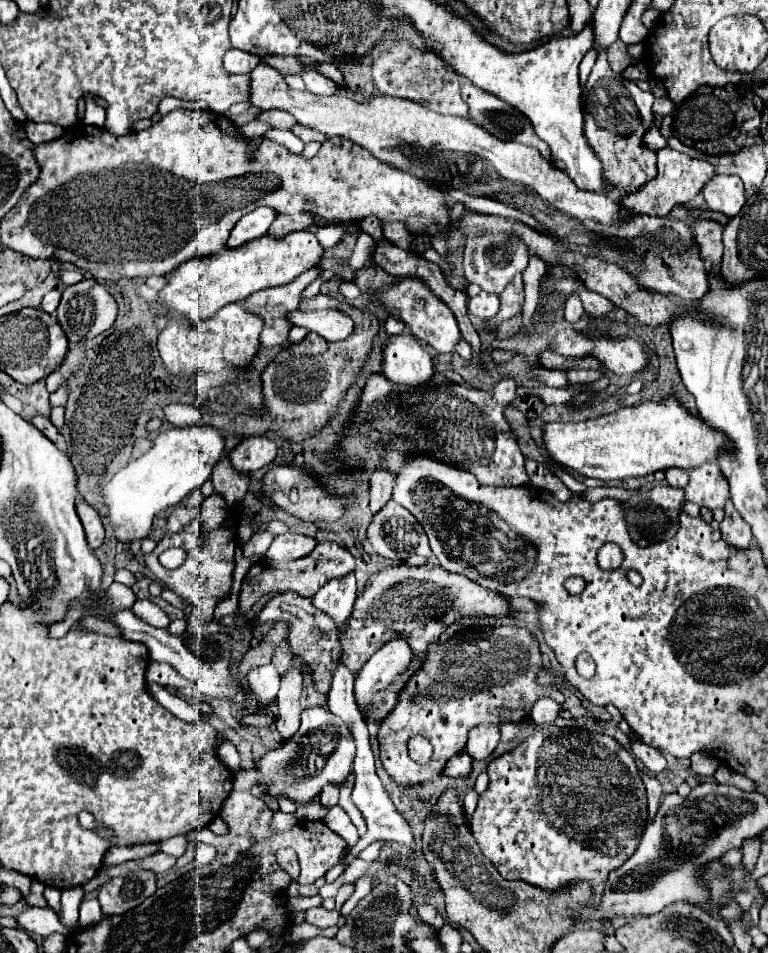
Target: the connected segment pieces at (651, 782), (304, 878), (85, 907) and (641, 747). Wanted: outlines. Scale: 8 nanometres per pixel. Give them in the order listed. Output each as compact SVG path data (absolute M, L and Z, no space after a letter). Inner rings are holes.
M643 774L643 784L647 788L647 800L649 800L649 820L653 820L657 808L659 808L659 798L661 798L661 784L653 776Z
M321 820L299 822L281 840L285 842L281 846L291 846L299 856L299 884L313 884L317 878L325 876L325 872L339 862L345 846L343 838Z
M97 898L83 900L83 904L81 904L81 916L79 916L79 924L81 924L81 928L95 926L101 918L103 918L103 912L101 912L99 900L97 900Z
M633 742L631 748L633 748L635 756L637 756L651 772L661 774L661 772L667 768L667 760L665 760L665 756L663 756L659 750L655 750L655 748L651 748L651 746L643 744L643 742Z

